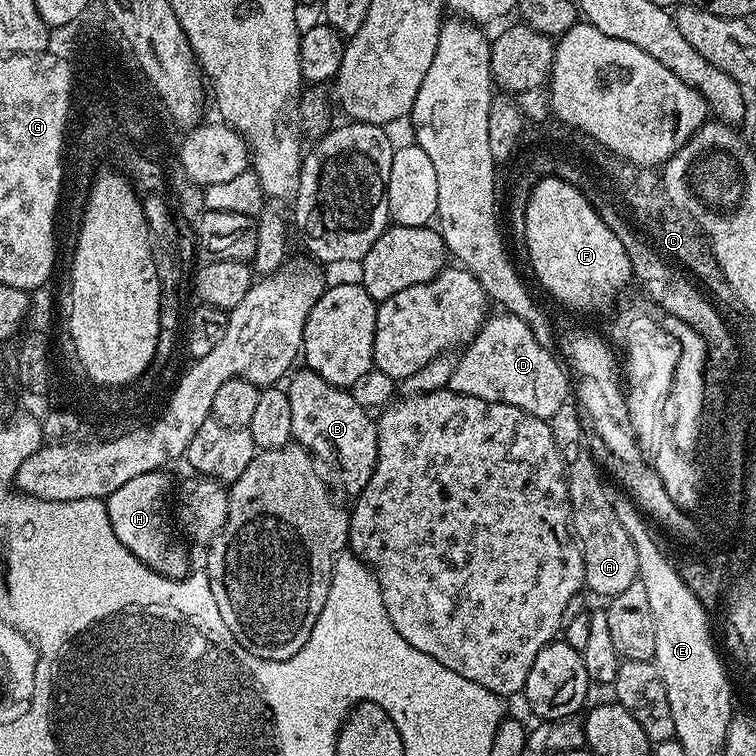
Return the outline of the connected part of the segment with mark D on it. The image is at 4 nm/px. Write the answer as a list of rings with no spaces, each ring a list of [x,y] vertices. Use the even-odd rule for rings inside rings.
[[[489,315],[478,334],[459,353],[448,387],[453,392],[518,406],[538,418],[548,420],[570,396],[570,377],[565,365],[549,349],[538,344],[534,334],[517,316]]]

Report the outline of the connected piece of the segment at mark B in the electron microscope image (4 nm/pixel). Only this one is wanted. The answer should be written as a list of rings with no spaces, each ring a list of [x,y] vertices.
[[[306,366],[301,367],[301,372],[295,372],[291,373],[286,384],[286,391],[290,398],[292,440],[311,454],[329,485],[341,497],[355,498],[362,490],[366,490],[366,482],[370,482],[370,474],[374,474],[374,466],[378,462],[378,434],[373,417],[368,417],[371,416],[369,409],[358,406],[358,402],[354,402],[349,389],[339,388],[326,382],[326,378],[311,372]]]

